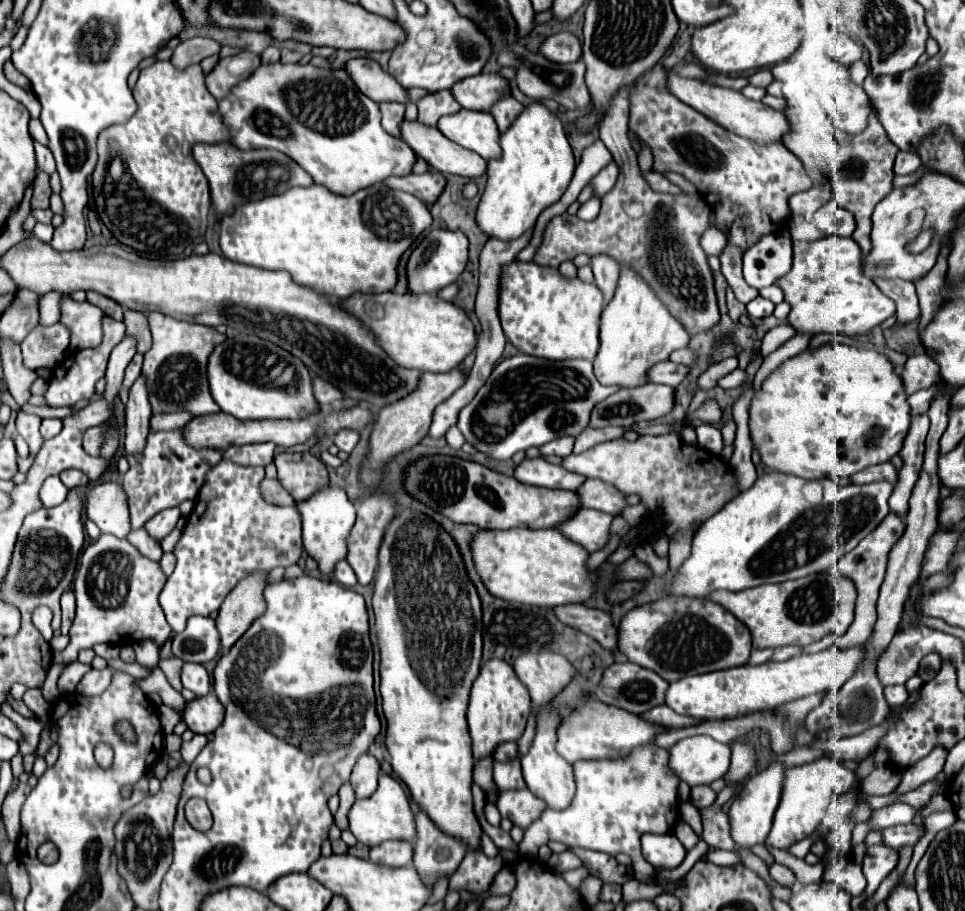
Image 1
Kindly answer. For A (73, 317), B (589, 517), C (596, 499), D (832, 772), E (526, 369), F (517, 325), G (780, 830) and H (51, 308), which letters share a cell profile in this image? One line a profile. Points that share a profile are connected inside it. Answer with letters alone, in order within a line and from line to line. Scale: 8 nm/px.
A
B
C
D G
E
F
H

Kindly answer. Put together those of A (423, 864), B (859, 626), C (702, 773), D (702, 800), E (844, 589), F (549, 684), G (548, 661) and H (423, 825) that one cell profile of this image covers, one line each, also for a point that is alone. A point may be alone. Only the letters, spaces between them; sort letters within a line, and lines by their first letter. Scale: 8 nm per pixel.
A H
B
C
D
E
F G

